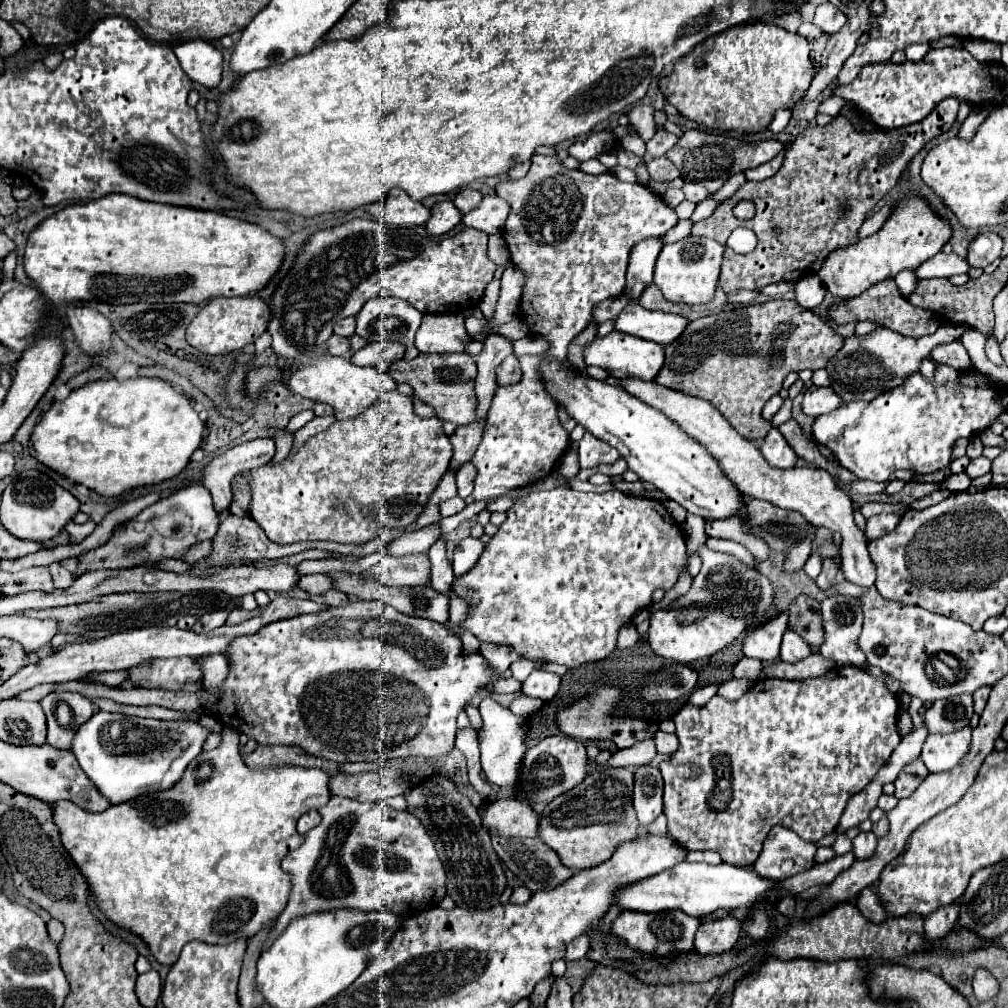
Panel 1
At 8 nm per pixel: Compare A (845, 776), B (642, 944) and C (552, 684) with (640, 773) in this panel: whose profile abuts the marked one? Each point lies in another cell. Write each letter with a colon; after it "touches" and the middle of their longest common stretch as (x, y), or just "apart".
A: touches (662, 788)
B: apart
C: apart

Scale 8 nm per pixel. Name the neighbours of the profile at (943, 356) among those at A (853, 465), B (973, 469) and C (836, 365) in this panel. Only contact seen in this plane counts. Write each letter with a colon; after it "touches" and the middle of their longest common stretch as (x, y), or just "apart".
A: touches (949, 366)
B: apart
C: touches (942, 344)

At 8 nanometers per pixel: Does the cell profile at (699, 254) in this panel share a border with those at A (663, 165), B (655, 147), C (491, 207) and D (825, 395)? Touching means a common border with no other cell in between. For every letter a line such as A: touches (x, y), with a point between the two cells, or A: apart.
A: apart
B: apart
C: apart
D: apart

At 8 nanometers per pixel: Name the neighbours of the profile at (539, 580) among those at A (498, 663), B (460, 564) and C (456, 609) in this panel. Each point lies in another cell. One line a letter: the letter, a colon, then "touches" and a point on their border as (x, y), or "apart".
A: touches (504, 645)
B: touches (472, 566)
C: touches (466, 605)

